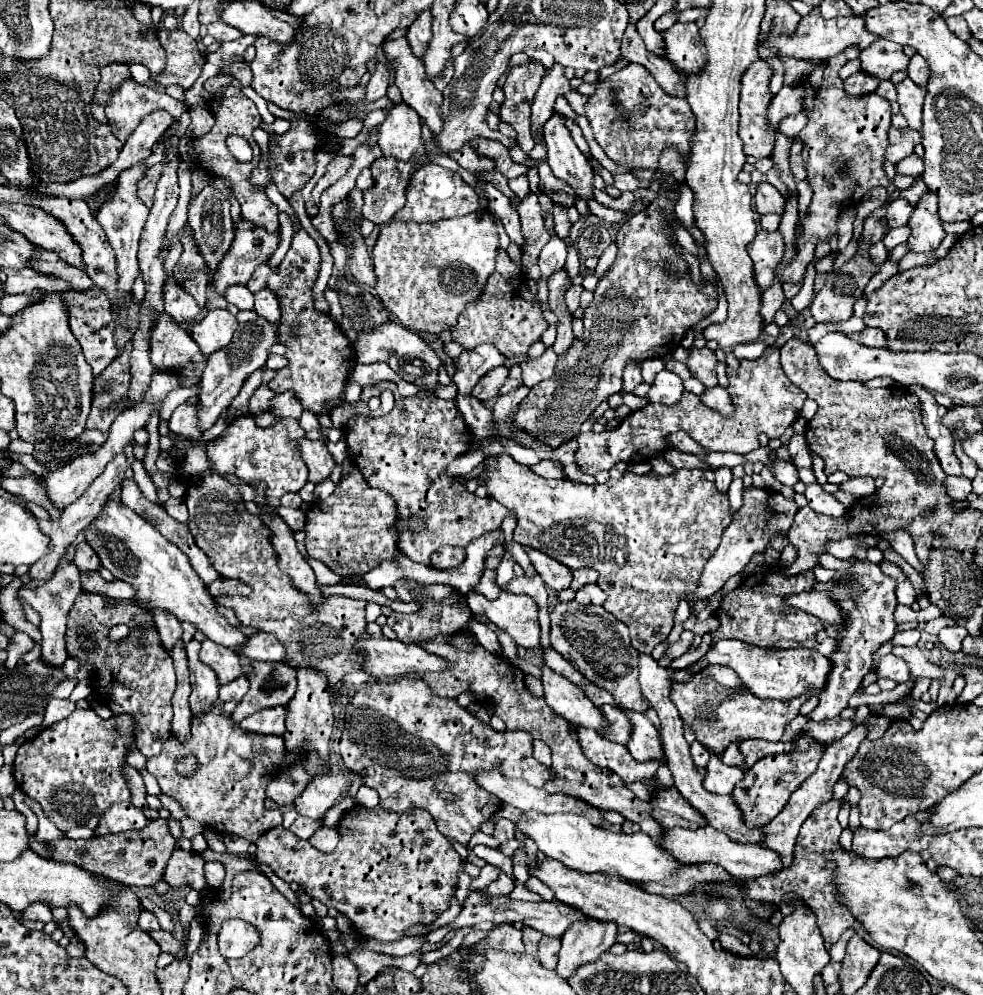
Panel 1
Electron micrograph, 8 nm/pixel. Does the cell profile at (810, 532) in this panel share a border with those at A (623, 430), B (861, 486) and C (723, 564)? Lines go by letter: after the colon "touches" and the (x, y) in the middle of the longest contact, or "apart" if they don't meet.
A: touches (789, 378)
B: touches (863, 475)
C: touches (792, 521)

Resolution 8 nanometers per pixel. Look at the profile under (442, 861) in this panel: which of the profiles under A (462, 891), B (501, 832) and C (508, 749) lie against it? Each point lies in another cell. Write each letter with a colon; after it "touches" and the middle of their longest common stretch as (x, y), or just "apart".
A: touches (457, 879)
B: apart
C: touches (417, 808)

